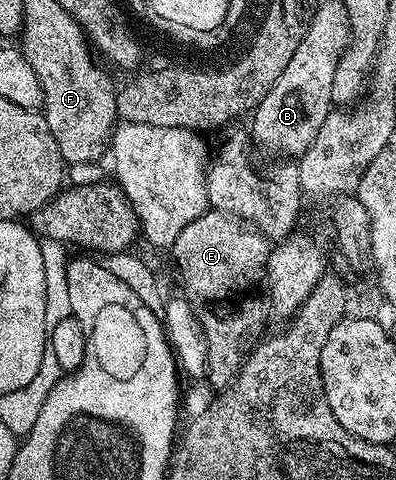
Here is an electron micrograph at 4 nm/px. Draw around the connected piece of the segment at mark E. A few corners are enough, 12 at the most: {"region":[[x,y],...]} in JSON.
{"region":[[224,211],[170,249],[202,325],[207,382],[235,384],[270,317],[244,299],[273,244]]}

